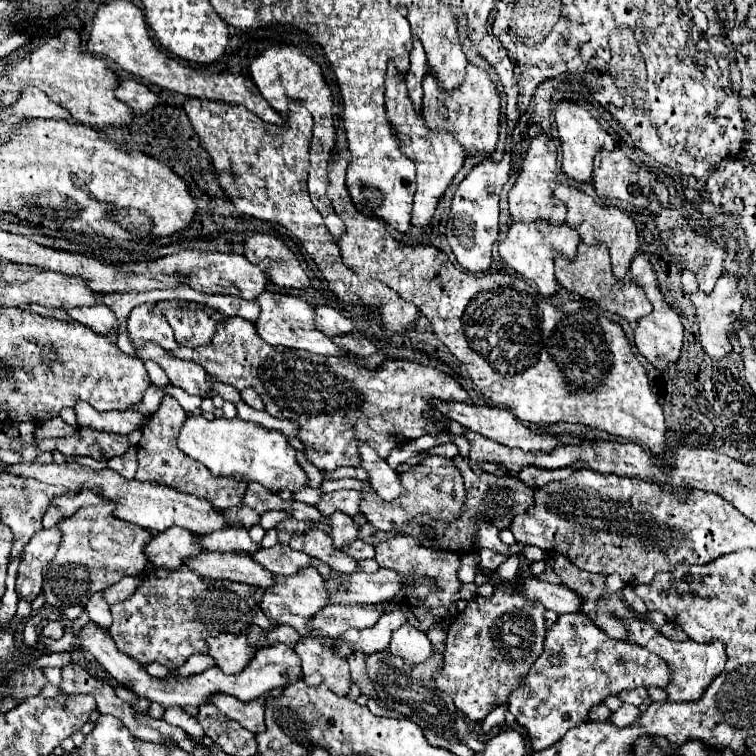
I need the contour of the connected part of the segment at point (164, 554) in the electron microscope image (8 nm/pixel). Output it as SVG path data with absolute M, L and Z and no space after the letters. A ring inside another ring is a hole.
M170 527L154 535L144 551L150 563L168 569L180 569L184 561L204 553L202 545L198 543L198 535L180 527Z

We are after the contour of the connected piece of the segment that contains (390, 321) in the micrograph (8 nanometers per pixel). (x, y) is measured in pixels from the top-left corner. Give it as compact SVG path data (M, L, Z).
M186 99L184 111L204 147L212 155L218 183L228 193L236 209L256 219L280 223L290 233L294 233L324 273L328 287L344 303L360 303L376 307L380 311L386 325L386 337L392 337L398 331L414 325L418 309L410 301L396 297L396 293L392 293L392 289L388 289L388 285L384 285L380 279L364 279L354 269L348 269L342 263L336 241L332 241L322 215L312 205L306 189L310 167L308 151L312 139L312 115L302 103L292 101L284 125L266 123L240 105L228 105L210 99Z

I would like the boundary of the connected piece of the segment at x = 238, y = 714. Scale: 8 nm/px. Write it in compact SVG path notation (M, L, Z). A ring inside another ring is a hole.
M216 693L212 697L212 703L230 719L238 721L244 729L252 731L252 733L260 733L264 731L264 697L252 699L248 703L236 699L236 697L228 697L224 693Z

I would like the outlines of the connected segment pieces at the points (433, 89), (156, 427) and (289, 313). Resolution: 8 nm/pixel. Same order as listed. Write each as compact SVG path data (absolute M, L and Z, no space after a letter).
M468 63L466 79L462 81L462 85L450 89L448 93L440 89L440 81L436 81L432 73L426 73L422 113L430 129L450 129L466 149L466 155L492 153L496 149L498 127L500 127L500 95L490 73L476 67L474 63Z
M164 395L160 407L156 413L148 417L148 423L142 427L142 439L136 445L138 449L138 471L136 479L138 481L156 481L162 485L170 485L174 489L180 489L184 493L192 493L196 497L204 497L206 501L212 501L216 509L228 509L236 507L242 501L242 495L246 491L246 483L236 481L232 477L216 477L212 475L204 465L198 461L186 457L178 447L176 439L180 435L180 429L186 421L186 413L180 407L180 403L172 395Z
M262 293L258 299L260 303L260 317L256 321L256 329L260 333L260 337L270 343L270 345L284 345L284 347L292 347L292 349L306 349L310 353L316 355L340 355L346 357L346 349L338 347L332 337L328 337L326 333L320 333L320 329L316 329L316 317L314 317L314 307L298 297L292 295L282 295L282 293Z

